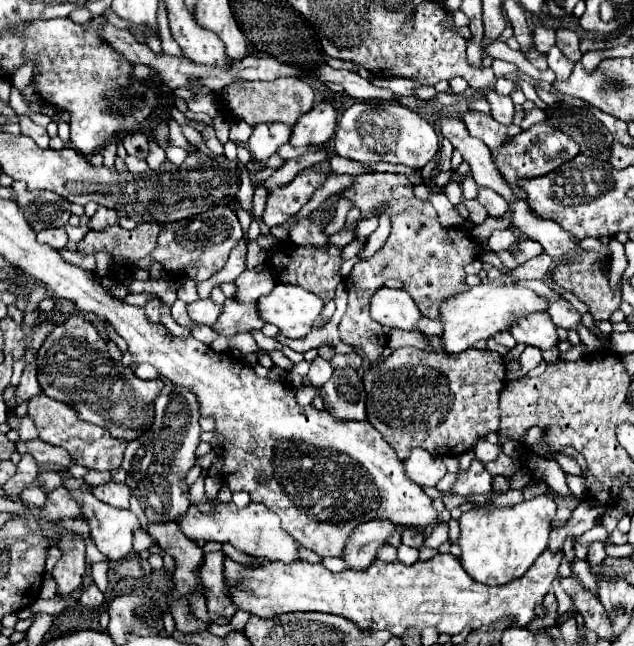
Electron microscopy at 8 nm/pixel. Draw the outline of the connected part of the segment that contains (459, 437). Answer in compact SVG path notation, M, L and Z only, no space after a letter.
M428 335L432 351L418 347L402 347L376 369L368 369L362 377L366 389L366 413L368 423L372 423L388 445L396 451L398 459L406 459L414 447L422 447L428 453L442 457L458 457L476 445L476 439L486 433L499 430L500 391L506 383L506 367L502 355L490 349L466 349L462 353L446 353L442 349L440 335Z

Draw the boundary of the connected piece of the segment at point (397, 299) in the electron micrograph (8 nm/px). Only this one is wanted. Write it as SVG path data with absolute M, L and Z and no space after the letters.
M382 287L374 293L370 301L370 315L382 327L404 331L416 331L416 325L422 319L422 313L416 309L416 303L406 291L396 291L388 287Z

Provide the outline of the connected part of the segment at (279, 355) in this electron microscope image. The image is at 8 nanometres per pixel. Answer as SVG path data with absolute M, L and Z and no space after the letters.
M274 349L274 351L268 351L268 355L270 355L270 359L274 361L274 365L278 365L278 367L282 367L282 369L286 369L286 371L290 371L292 369L292 361L282 353L282 351L278 351L278 349Z

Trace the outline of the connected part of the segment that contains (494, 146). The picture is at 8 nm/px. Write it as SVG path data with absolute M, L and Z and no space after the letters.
M466 111L466 113L462 113L462 119L464 119L470 135L484 141L490 151L498 151L510 137L514 137L522 131L518 125L504 127L498 121L494 121L492 115L478 113L478 111Z

